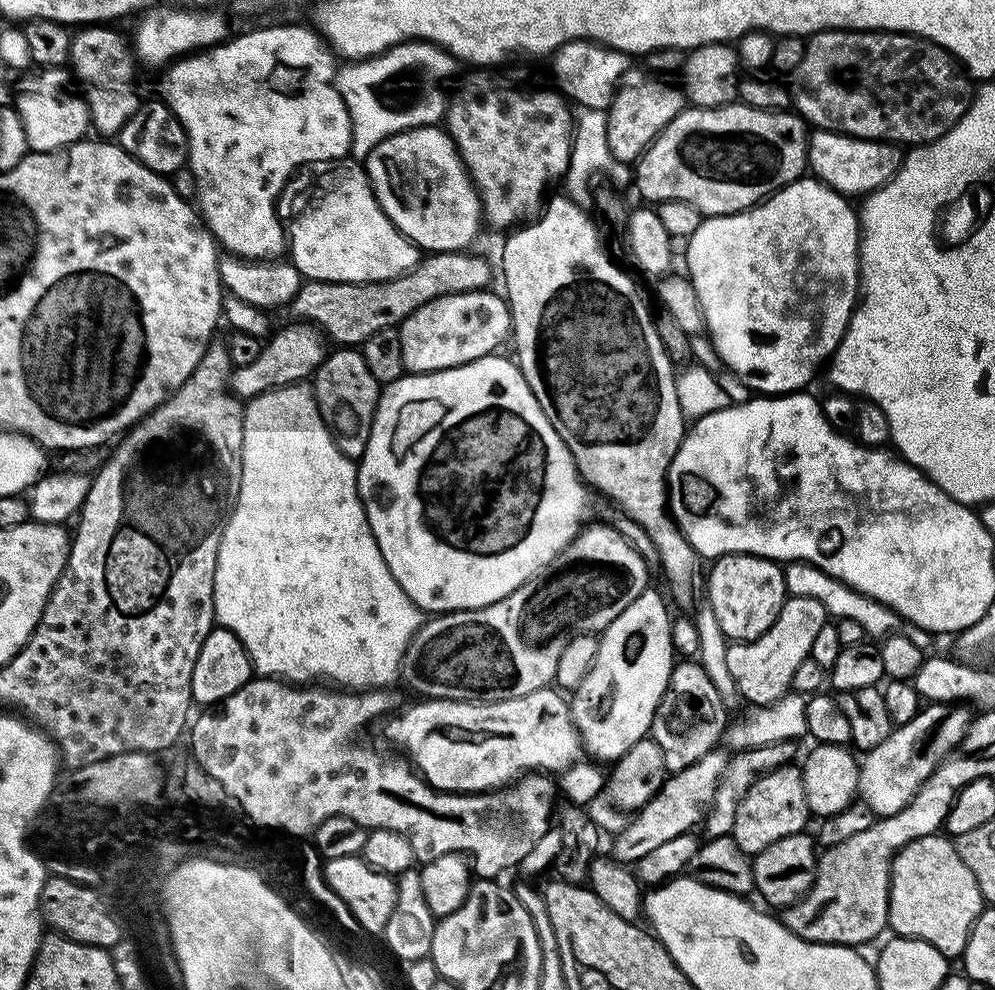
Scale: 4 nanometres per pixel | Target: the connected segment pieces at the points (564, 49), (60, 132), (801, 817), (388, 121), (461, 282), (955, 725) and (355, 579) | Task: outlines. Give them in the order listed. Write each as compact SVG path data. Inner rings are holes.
M569 40L556 49L551 60L552 72L556 75L555 87L559 88L573 105L603 110L612 103L620 81L630 68L629 57L625 53L590 40Z
M46 68L37 73L25 82L24 93L14 100L14 107L22 118L29 149L32 152L59 152L77 140L85 139L87 132L84 131L90 128L88 105L84 103L83 95L72 93L67 71Z
M796 766L776 768L773 772L760 776L758 782L750 786L746 798L742 798L736 811L731 835L744 852L755 854L766 850L766 846L774 846L774 842L782 838L805 831L809 827L808 816L810 817L810 805L803 771Z
M427 42L396 44L379 56L343 65L337 73L337 84L352 123L351 155L366 158L378 142L394 134L439 125L446 116L450 99L448 79L455 74L455 66L448 52Z
M471 251L434 252L425 255L408 272L393 280L376 280L372 284L328 284L325 280L301 283L290 305L293 317L315 326L329 341L337 340L340 346L360 346L383 328L396 328L414 310L421 308L439 296L449 296L455 292L479 292L487 289L492 280L492 268L480 256L471 256Z
M929 703L921 707L920 713L910 718L910 722L893 727L892 733L881 744L867 749L865 756L868 757L862 760L862 796L871 801L878 814L901 812L915 798L917 790L930 778L932 771L963 745L964 736L974 720L973 713L968 713L964 708L967 707L957 706L955 703Z
M300 386L277 388L247 401L240 455L240 486L228 518L224 521L224 533L218 546L214 570L215 623L219 627L228 628L240 639L248 652L249 660L252 661L253 669L261 677L279 678L285 682L331 682L352 690L380 690L385 687L383 684L397 679L402 654L426 616L404 593L402 586L398 586L394 574L390 574L382 558L382 550L378 550L378 542L370 530L364 503L360 501L358 494L357 465L353 457L336 445L332 433L328 431L328 425L320 416L315 395L311 391L303 392L302 389Z

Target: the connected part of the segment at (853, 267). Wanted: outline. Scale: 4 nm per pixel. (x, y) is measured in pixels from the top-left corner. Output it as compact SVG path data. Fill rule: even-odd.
M801 178L795 180L793 184L788 184L785 188L780 189L779 192L773 192L771 196L767 197L763 202L751 207L745 208L742 212L736 212L732 216L709 216L701 219L698 230L692 236L688 237L688 251L686 253L686 260L688 260L688 269L686 269L687 275L690 277L694 290L696 291L696 297L700 303L700 309L704 312L704 326L707 335L712 335L712 344L715 352L719 358L725 363L725 369L734 373L744 385L746 385L751 391L764 392L766 394L782 394L784 392L790 392L802 387L806 381L808 381L814 374L818 365L822 361L824 363L831 357L836 351L837 345L840 344L841 338L844 336L844 332L848 329L848 319L852 316L852 310L856 306L858 299L858 293L860 290L860 221L858 219L857 209L851 208L849 201L840 193L835 192L833 188L829 188L827 184L821 182L819 179Z

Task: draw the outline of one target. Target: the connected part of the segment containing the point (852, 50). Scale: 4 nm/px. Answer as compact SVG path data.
M828 28L824 32L813 32L807 37L802 54L802 62L790 74L791 103L801 120L807 122L813 129L826 132L843 132L846 136L857 136L863 140L887 140L889 144L901 146L923 146L932 144L938 138L942 138L955 126L962 117L964 111L972 103L974 95L974 80L969 76L964 65L938 46L933 40L926 40L922 36L907 32L861 32L859 30L845 30L843 28Z

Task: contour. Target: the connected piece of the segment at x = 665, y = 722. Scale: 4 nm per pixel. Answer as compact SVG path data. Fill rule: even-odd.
M684 658L673 663L668 685L652 719L650 738L662 750L669 773L675 774L713 751L719 740L721 743L729 720L729 709L724 707L706 670L695 659Z

